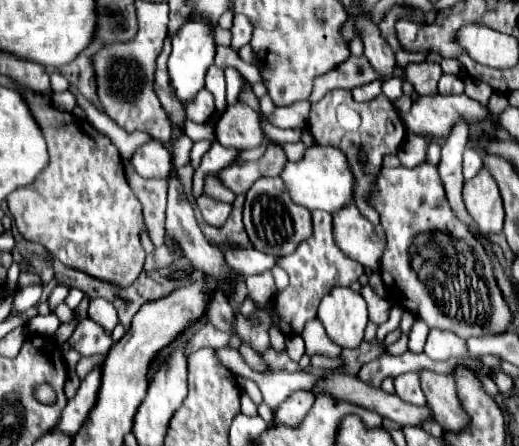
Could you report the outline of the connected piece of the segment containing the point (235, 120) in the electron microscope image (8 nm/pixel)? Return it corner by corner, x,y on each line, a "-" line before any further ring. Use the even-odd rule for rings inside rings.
245,104
227,106
215,124
215,136
219,144
237,150
257,148
265,140
257,112

